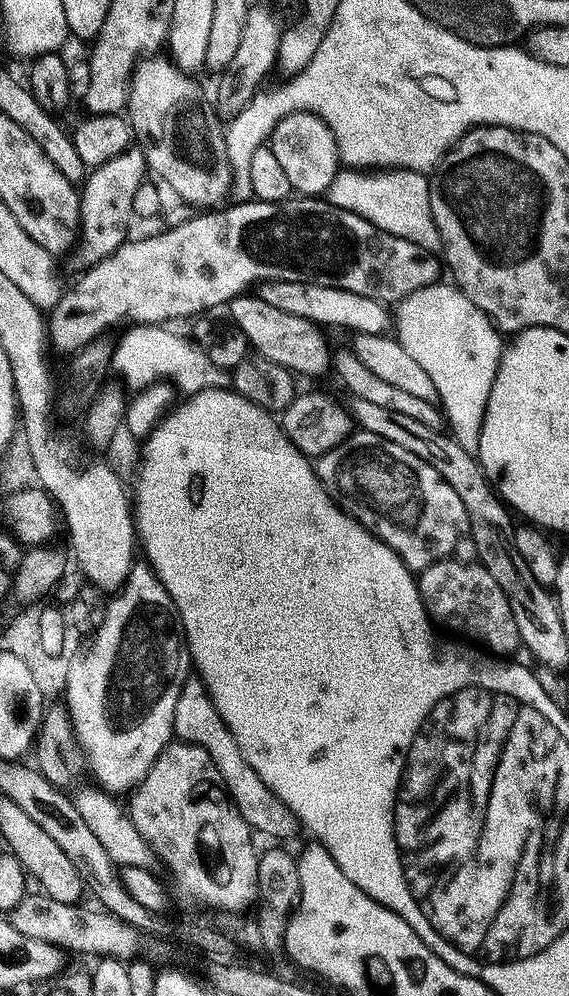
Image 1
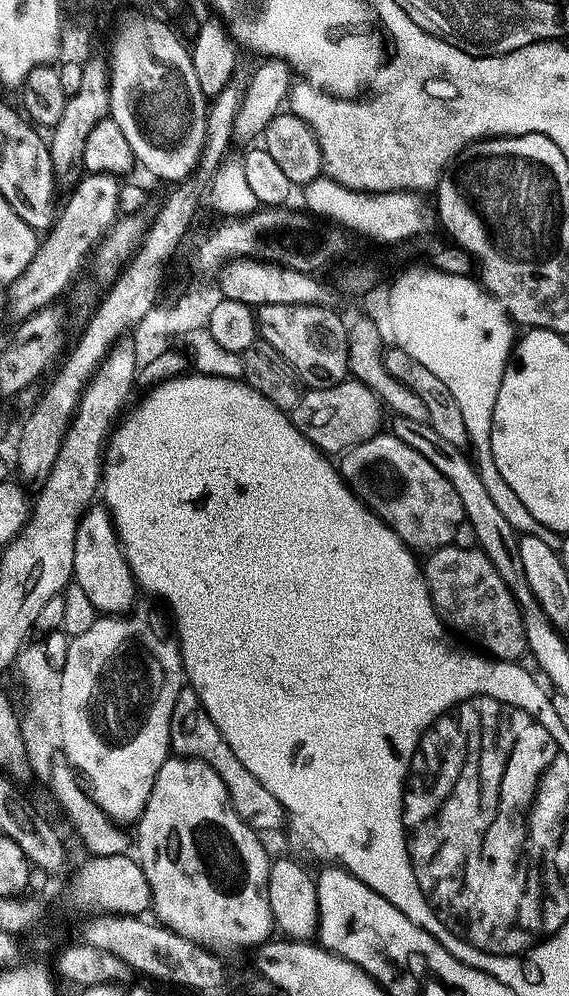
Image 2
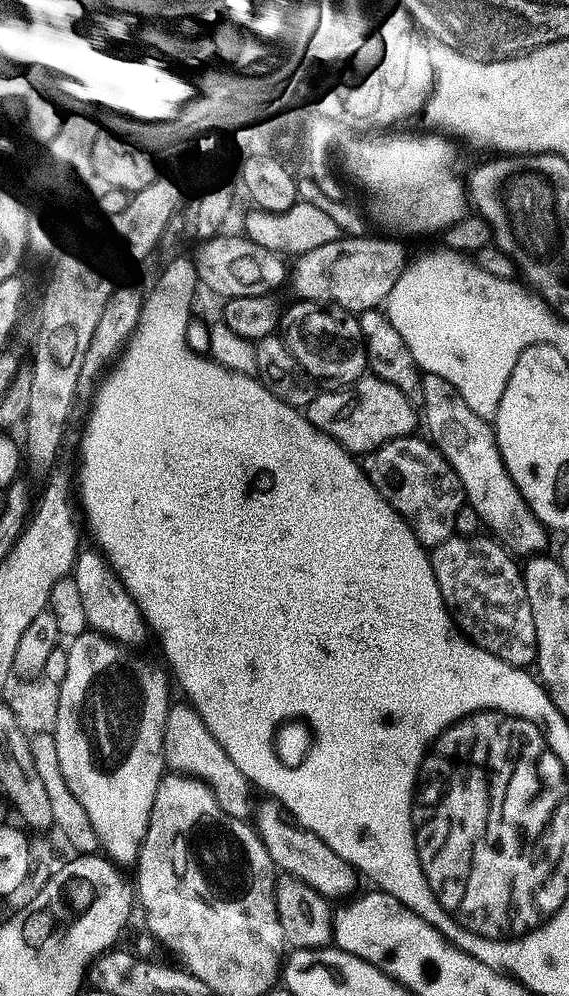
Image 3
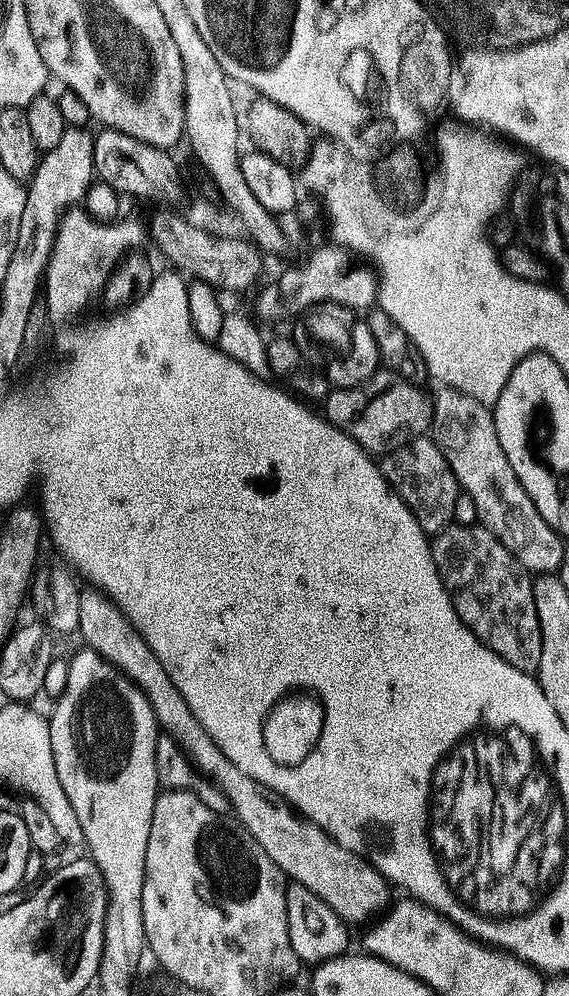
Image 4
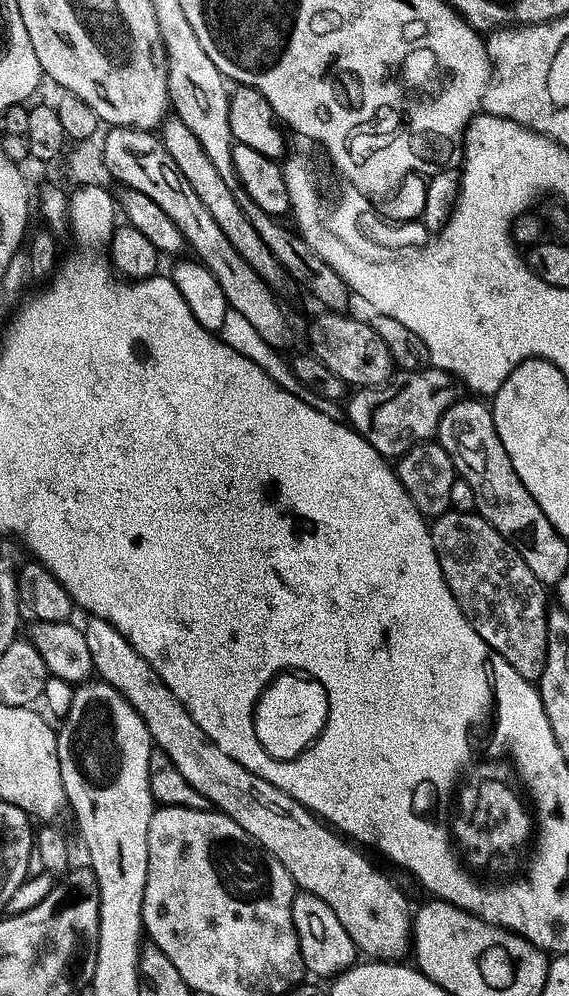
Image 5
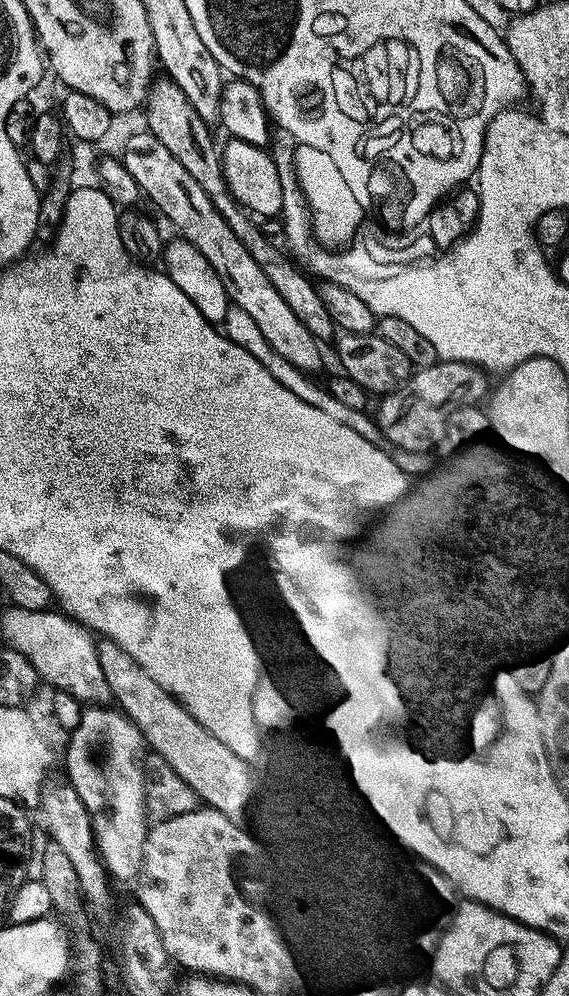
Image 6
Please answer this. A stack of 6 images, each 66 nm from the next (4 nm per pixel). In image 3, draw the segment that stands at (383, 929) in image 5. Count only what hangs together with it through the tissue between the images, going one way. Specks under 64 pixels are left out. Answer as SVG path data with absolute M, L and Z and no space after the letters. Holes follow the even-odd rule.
M84 550L77 555L74 579L82 594L86 622L93 633L107 636L108 639L125 646L136 646L132 644L140 644L145 637L149 637L150 629L144 622L144 613L136 605L136 597L128 593L128 587L120 581L117 572L99 551ZM268 798L259 805L254 816L254 827L260 833L260 841L266 846L270 858L283 875L293 876L306 886L318 890L329 902L344 902L357 895L356 887L362 883L362 877L355 868L351 868L320 836L301 828L282 811L277 801Z

